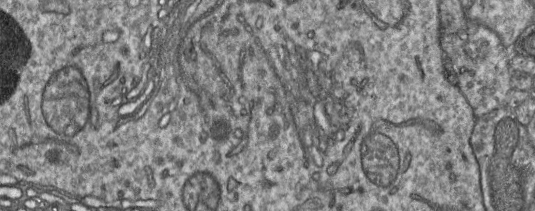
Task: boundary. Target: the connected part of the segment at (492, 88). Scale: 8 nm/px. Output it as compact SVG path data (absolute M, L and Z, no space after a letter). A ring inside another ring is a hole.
M467 20L466 30L454 34L441 33L440 45L445 58L449 59L453 64L458 77L457 86L471 106L476 118L500 107L505 107L506 95L512 89L512 70L509 66L509 59L515 52L512 52L511 49L507 49L493 30L477 22Z

